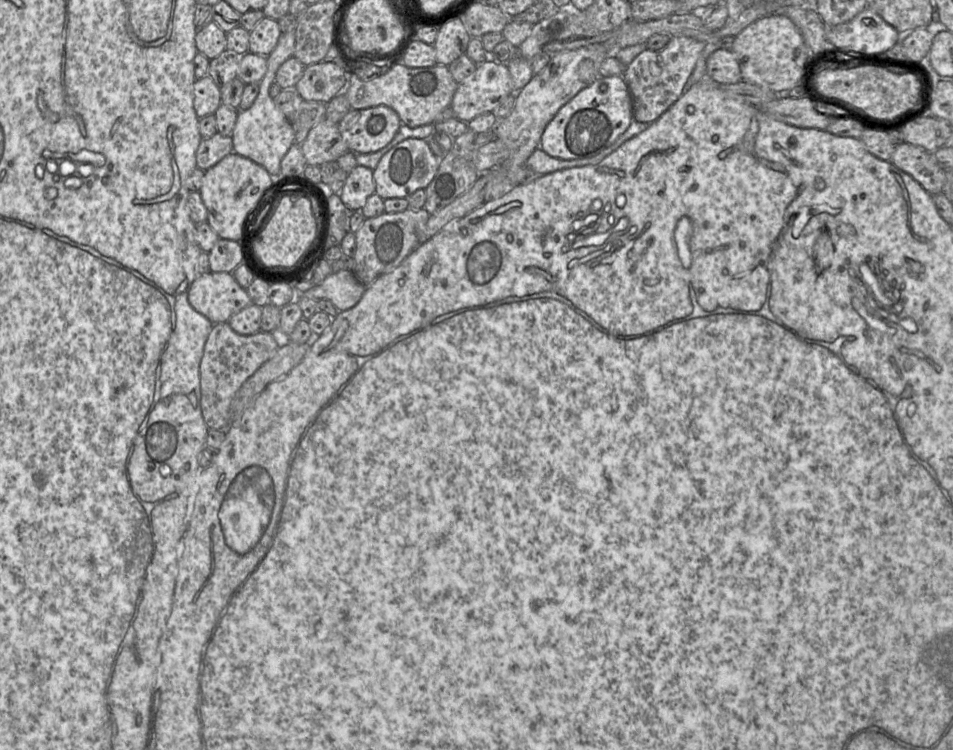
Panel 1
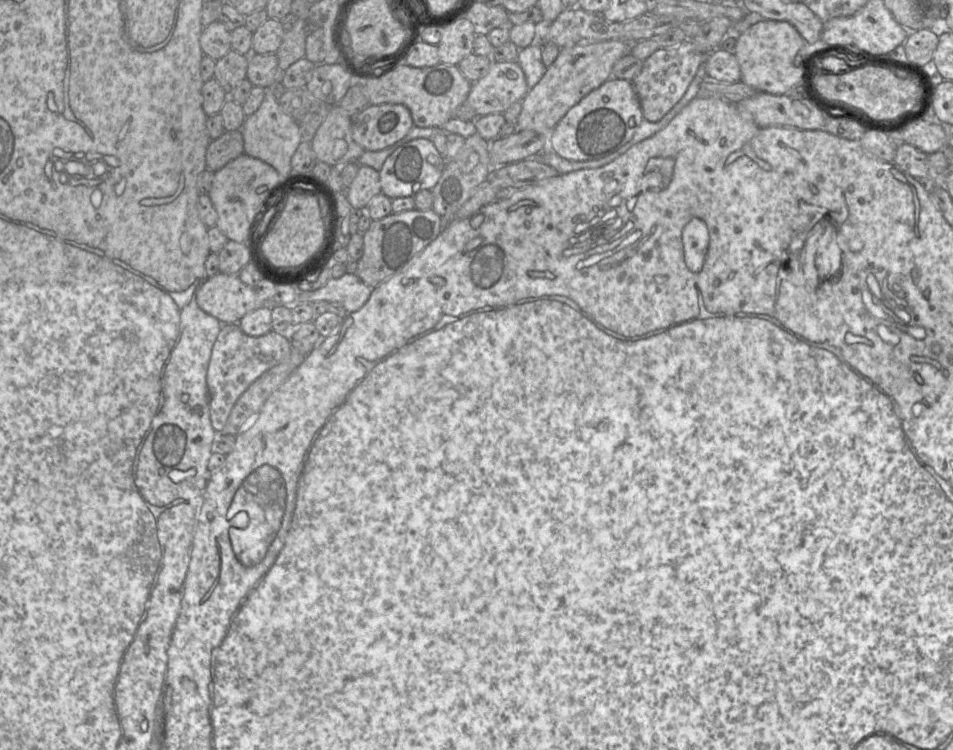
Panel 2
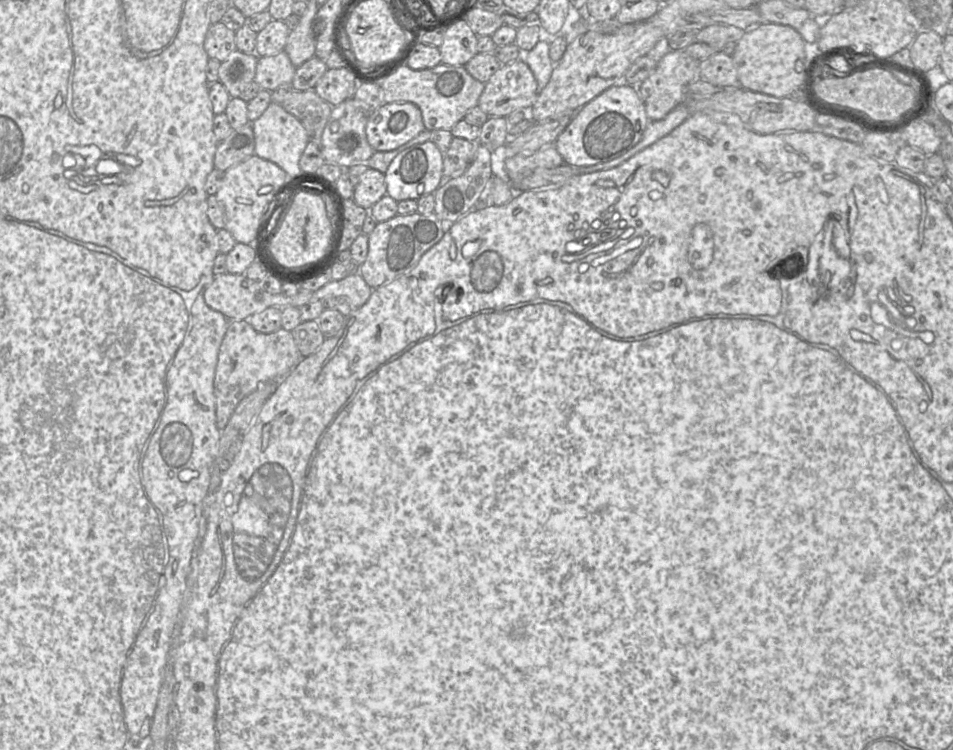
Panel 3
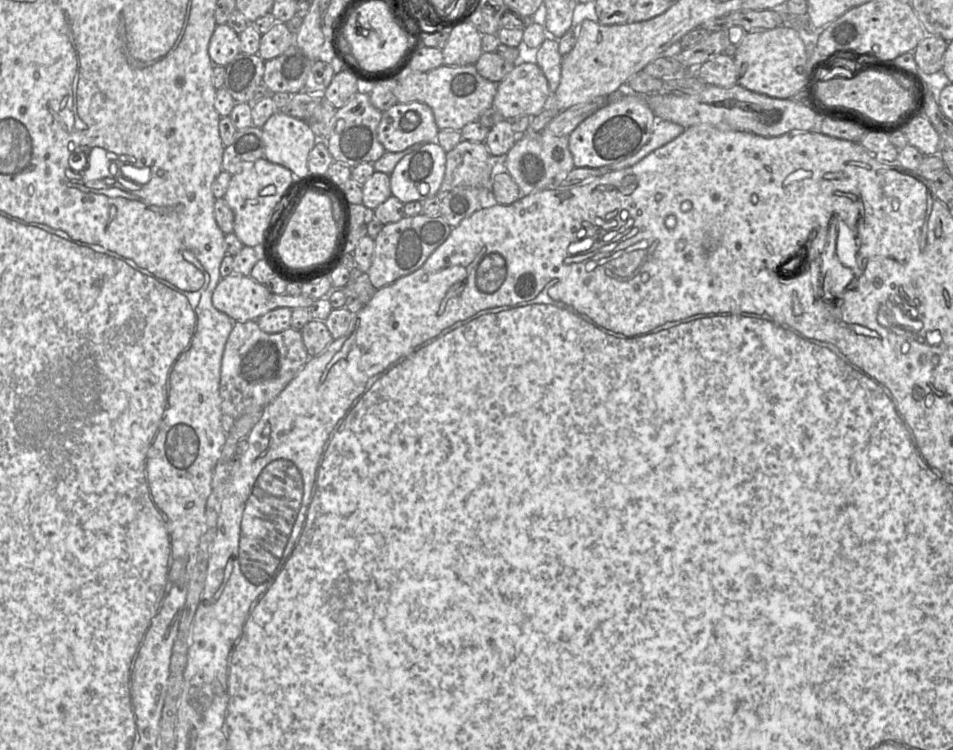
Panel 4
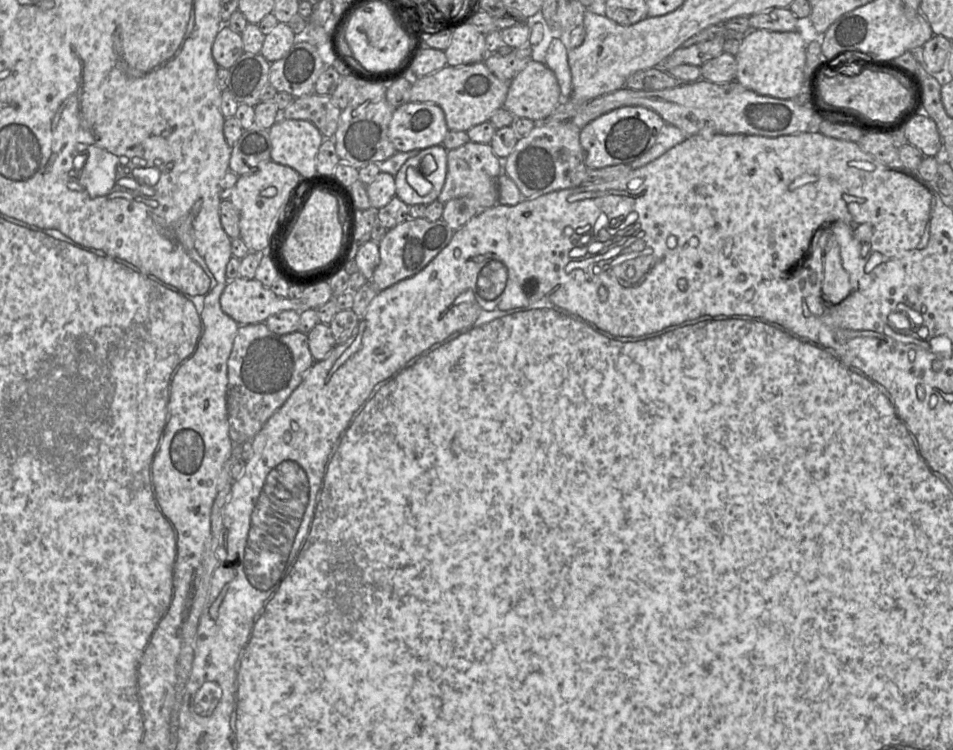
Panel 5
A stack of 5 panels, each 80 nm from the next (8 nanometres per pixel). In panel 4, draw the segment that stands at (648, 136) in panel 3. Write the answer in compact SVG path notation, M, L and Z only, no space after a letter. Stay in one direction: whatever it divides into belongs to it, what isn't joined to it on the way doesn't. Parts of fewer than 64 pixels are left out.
M658 119L654 125L650 139L636 154L617 163L599 168L607 171L607 168L618 168L622 166L631 167L652 153L654 150L664 146L678 137L684 132L684 130L684 127L679 124Z

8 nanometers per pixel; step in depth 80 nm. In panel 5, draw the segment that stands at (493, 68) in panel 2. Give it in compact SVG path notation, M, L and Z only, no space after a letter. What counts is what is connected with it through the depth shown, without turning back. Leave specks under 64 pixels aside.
M529 61L510 82L503 108L515 118L542 123L561 103L555 74L544 63Z

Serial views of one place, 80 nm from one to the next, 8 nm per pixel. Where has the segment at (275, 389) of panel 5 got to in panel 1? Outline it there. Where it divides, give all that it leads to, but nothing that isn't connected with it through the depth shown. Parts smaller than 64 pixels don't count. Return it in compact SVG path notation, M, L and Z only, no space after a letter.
M228 323L213 324L213 328L206 340L200 362L200 407L208 429L226 430L230 423L230 406L237 391L261 365L275 354L281 344L281 340L286 339L281 339L274 332L259 331L252 335L241 335L236 333Z

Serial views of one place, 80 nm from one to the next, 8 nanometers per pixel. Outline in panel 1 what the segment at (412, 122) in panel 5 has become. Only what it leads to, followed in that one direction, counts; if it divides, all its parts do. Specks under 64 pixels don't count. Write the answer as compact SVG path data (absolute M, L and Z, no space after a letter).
M387 106L351 109L338 123L350 152L373 153L390 143L402 122Z

